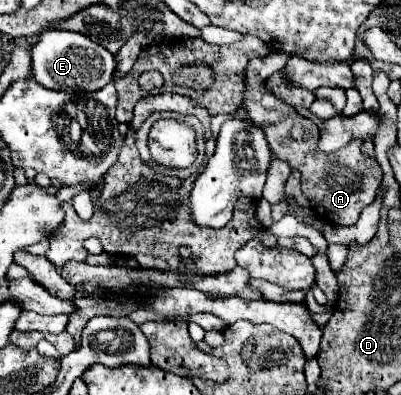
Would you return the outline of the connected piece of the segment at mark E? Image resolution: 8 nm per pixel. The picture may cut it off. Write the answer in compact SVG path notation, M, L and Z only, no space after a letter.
M45 30L39 34L37 44L31 48L31 66L33 78L49 88L59 92L95 92L107 86L113 78L115 56L105 50L101 44L89 40L87 36L71 30Z

